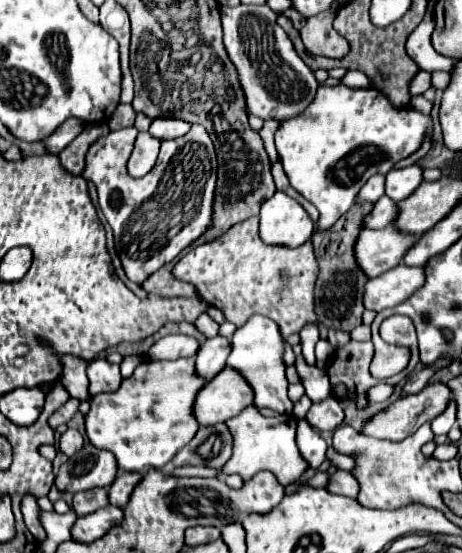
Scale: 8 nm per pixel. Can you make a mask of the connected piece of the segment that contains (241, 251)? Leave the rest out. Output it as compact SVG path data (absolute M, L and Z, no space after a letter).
M251 216L219 238L189 250L173 266L173 276L193 284L197 294L207 304L217 306L225 320L235 326L243 326L253 314L263 314L277 322L281 336L287 340L291 334L299 334L305 324L317 324L313 312L317 260L311 238L297 248L265 244L259 236L259 216Z

